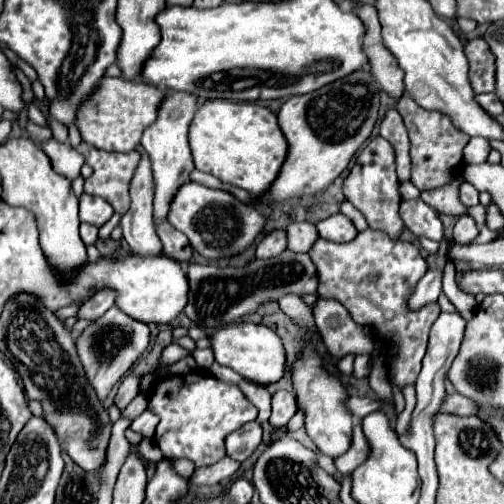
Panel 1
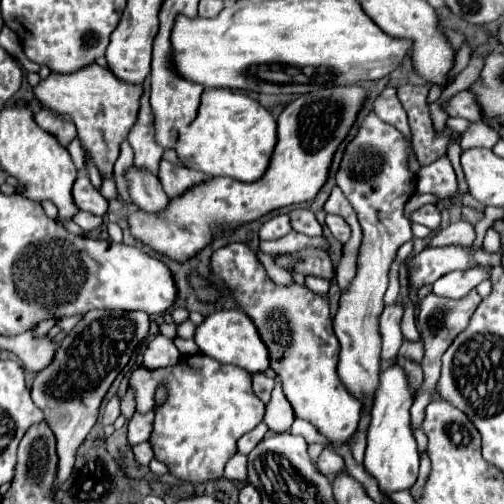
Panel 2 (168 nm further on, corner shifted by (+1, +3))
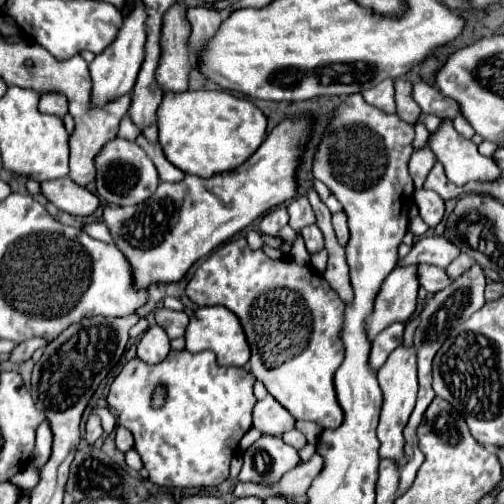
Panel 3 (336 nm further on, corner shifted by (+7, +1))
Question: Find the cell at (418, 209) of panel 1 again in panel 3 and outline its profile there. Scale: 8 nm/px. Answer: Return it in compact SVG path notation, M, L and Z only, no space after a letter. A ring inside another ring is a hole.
M418 190L414 194L414 200L416 200L416 206L420 210L420 216L422 220L428 224L428 226L436 226L442 216L444 216L444 200L432 192L432 190Z

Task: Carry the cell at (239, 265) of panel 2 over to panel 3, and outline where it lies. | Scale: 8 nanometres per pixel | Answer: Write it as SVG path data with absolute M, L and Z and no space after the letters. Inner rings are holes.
M240 236L222 244L208 256L208 260L196 268L192 280L186 286L186 296L198 306L224 304L238 316L252 350L250 372L282 406L286 406L286 410L296 420L316 422L320 428L336 428L342 422L342 410L334 392L334 372L344 360L344 344L340 332L346 306L340 302L336 290L324 282L320 272L316 272L312 266L300 266L286 260L288 258L274 260L262 250L250 250L246 238Z

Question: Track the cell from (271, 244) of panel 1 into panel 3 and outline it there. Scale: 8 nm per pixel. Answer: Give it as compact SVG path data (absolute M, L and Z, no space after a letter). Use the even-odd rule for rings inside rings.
M278 206L278 208L270 210L270 212L262 218L260 228L262 228L264 234L276 236L276 234L280 232L280 228L286 226L286 224L288 224L288 210L286 210L286 206Z

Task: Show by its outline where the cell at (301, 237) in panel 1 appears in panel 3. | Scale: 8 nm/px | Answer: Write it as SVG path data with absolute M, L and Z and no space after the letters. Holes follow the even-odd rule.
M298 196L288 204L288 212L290 212L290 226L294 230L302 230L304 226L310 226L316 222L316 216L308 204L306 196Z

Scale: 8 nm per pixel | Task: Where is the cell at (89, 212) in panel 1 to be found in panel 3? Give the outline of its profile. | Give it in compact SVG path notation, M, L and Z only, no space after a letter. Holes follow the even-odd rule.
M68 176L42 182L40 194L56 208L72 216L90 216L100 206L96 194L92 194L88 188L76 186Z

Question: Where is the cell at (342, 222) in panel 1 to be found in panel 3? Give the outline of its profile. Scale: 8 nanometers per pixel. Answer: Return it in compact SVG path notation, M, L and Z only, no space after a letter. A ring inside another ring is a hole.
M336 212L332 214L332 226L334 226L334 232L336 232L336 238L340 242L340 246L346 246L348 244L348 222L346 222L346 214L344 212Z

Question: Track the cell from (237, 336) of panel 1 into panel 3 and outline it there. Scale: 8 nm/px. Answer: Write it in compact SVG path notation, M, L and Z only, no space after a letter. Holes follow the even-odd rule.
M204 306L204 308L198 308L190 316L190 322L188 322L184 338L186 338L186 348L190 352L212 350L216 354L220 366L244 366L250 360L250 348L248 348L244 330L242 330L236 314L232 314L224 306Z

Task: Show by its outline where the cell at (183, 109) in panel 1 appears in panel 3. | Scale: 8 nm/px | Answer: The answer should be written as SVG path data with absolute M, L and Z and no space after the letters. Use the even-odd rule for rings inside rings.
M174 4L168 14L164 14L162 58L156 70L156 80L164 88L164 92L188 90L188 78L192 68L184 38L188 38L188 24L184 22L184 4Z

